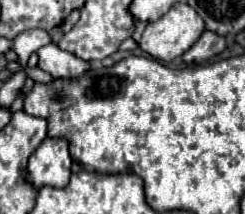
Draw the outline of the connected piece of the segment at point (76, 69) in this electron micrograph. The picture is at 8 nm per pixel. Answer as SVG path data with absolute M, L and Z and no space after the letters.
M48 44L38 50L38 68L54 78L76 78L88 70L88 62L60 50L56 44Z

